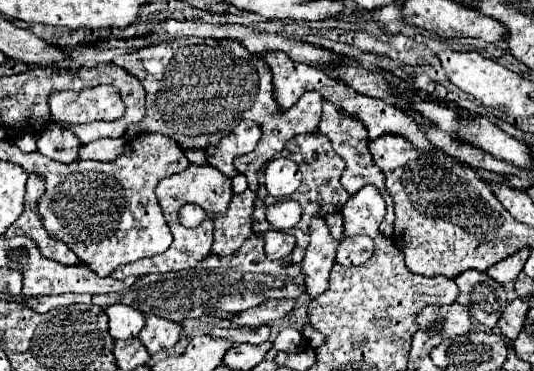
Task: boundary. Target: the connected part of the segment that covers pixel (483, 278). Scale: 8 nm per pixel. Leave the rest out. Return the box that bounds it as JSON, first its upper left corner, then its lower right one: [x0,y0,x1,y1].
[453,269,507,329]

